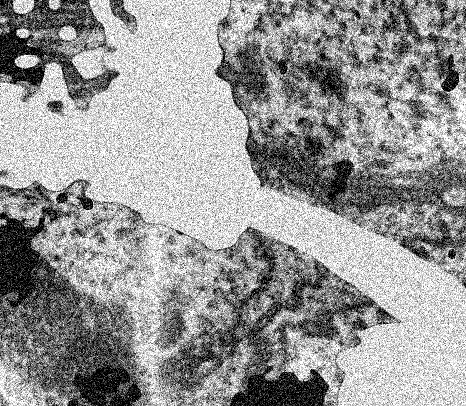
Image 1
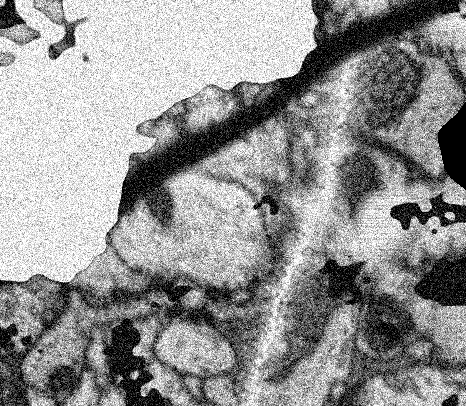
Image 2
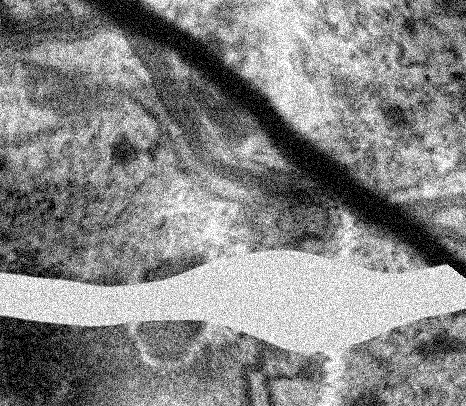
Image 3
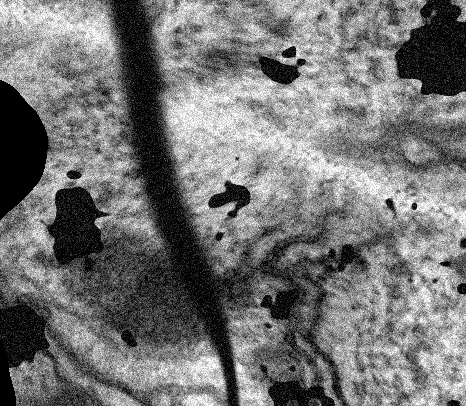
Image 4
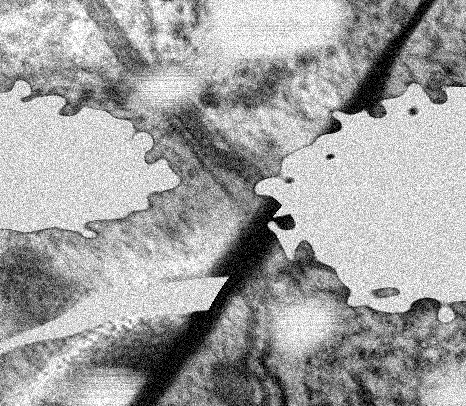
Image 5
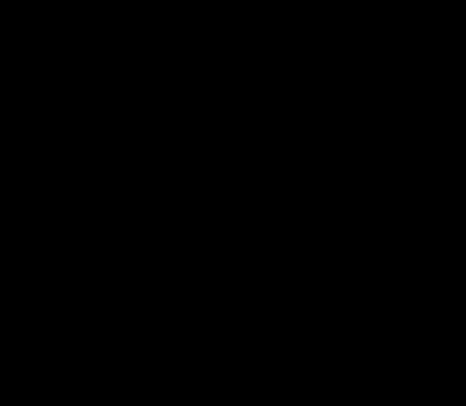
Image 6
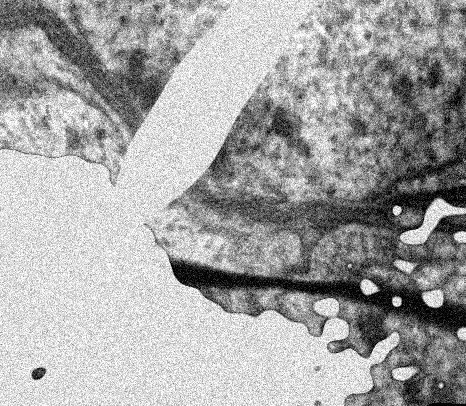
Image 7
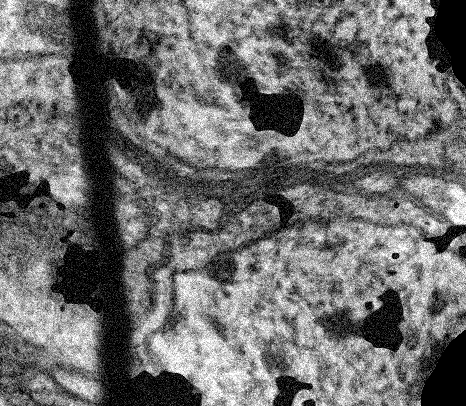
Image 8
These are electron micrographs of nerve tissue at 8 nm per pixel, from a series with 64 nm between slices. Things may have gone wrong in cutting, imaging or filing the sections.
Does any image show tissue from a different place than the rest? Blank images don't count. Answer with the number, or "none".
2

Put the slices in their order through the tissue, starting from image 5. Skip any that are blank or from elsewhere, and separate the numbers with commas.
5, 4, 1, 7, 3, 8

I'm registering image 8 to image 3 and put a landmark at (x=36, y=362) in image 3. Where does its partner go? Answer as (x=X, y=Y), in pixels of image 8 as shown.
(x=12, y=232)

